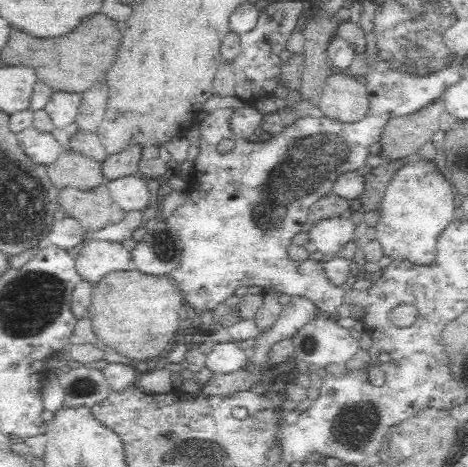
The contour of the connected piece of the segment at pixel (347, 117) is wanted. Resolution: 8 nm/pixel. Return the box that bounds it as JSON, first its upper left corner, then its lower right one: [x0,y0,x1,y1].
[318,72,370,123]

